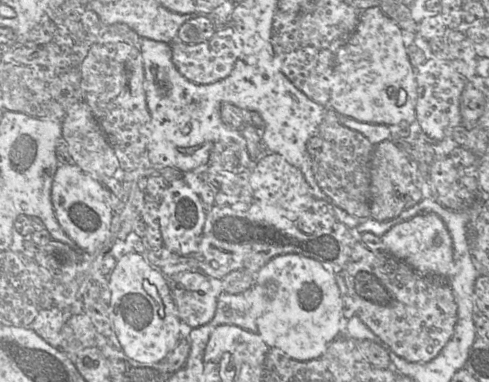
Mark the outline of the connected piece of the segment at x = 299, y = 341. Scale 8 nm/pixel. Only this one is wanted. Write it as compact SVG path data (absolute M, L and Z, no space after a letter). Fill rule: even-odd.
M294 253L275 256L256 273L250 289L253 292L257 333L269 348L279 349L298 361L309 361L321 358L328 345L340 336L342 295L335 273L319 261Z

